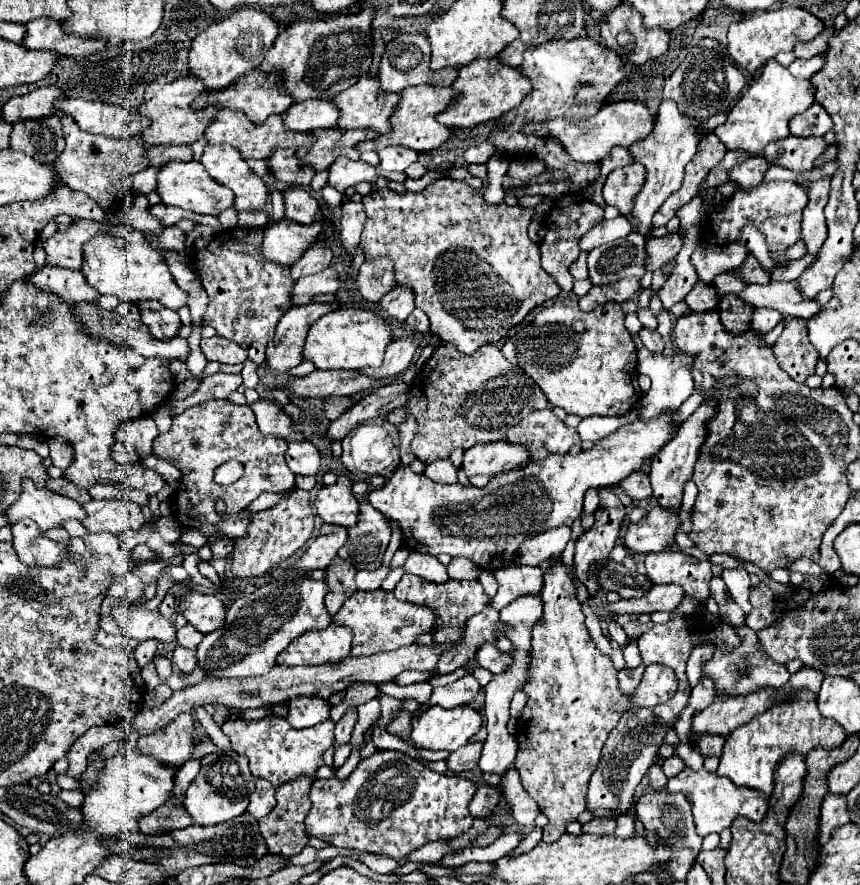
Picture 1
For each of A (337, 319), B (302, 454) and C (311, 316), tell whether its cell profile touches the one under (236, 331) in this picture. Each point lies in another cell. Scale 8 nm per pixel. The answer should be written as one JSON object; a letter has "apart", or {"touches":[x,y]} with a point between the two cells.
{"A":"apart","B":"apart","C":{"touches":[274,333]}}

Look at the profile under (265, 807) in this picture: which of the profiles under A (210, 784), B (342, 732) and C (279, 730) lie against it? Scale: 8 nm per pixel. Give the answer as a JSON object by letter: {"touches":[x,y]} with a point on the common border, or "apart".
{"A":{"touches":[250,795]},"B":"apart","C":{"touches":[267,781]}}

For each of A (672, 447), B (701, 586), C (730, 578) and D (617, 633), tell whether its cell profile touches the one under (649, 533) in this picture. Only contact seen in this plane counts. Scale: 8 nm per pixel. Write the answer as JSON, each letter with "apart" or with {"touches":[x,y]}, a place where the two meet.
{"A":{"touches":[666,508]},"B":{"touches":[656,551]},"C":"apart","D":"apart"}

